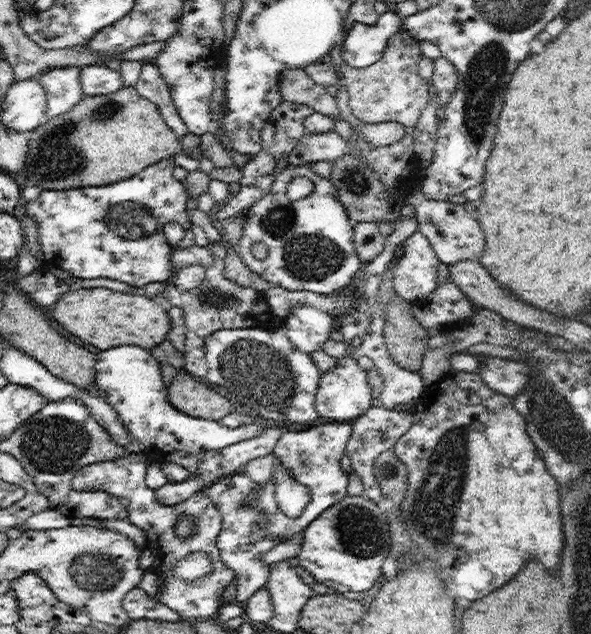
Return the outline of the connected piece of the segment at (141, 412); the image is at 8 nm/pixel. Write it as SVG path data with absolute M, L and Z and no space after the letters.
M119 345L115 348L101 350L97 354L96 390L108 404L112 405L128 432L141 444L142 451L150 459L167 460L184 466L194 476L199 469L199 459L204 452L219 450L228 445L240 443L262 435L264 423L255 420L248 426L228 428L216 420L192 417L180 412L167 400L166 385L161 375L161 364L151 354L151 350L142 349L136 345Z

